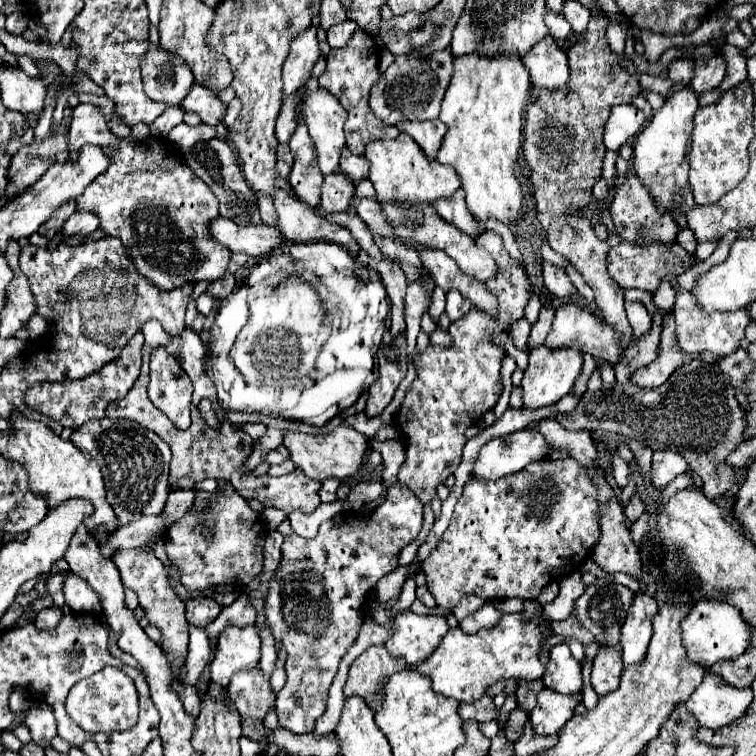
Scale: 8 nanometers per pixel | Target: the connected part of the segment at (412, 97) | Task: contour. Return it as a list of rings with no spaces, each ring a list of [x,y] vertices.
[[[435,51],[429,57],[395,57],[395,63],[381,73],[379,81],[371,87],[369,107],[387,125],[397,125],[399,121],[427,121],[437,119],[441,111],[443,95],[451,79],[451,51]]]

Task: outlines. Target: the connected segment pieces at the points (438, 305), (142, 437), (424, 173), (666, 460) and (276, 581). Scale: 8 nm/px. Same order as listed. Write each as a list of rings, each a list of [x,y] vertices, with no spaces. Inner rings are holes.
[[[435,289],[433,297],[431,297],[431,305],[429,305],[429,315],[433,317],[433,321],[439,321],[439,315],[445,311],[445,291],[443,289]]]
[[[91,419],[83,427],[75,429],[71,443],[85,449],[101,467],[107,501],[115,509],[121,525],[129,525],[143,515],[159,515],[169,497],[169,445],[149,429],[141,429],[139,423],[129,419]]]
[[[401,133],[397,139],[371,141],[365,153],[371,163],[369,181],[377,191],[377,199],[383,201],[427,201],[435,203],[439,199],[449,199],[461,187],[461,181],[451,169],[451,165],[441,165],[437,161],[427,161],[427,155],[419,145],[407,135]]]
[[[657,451],[653,453],[653,469],[651,479],[657,489],[663,489],[669,481],[673,481],[677,475],[687,471],[687,463],[683,457],[679,457],[673,451]]]
[[[397,483],[387,489],[387,499],[379,505],[371,515],[357,515],[351,511],[341,511],[333,519],[325,521],[319,527],[319,535],[315,539],[303,539],[299,535],[285,537],[281,545],[283,559],[275,577],[269,583],[269,595],[265,601],[265,615],[267,623],[275,637],[275,647],[287,649],[287,683],[277,693],[277,719],[279,727],[287,729],[295,735],[311,733],[315,729],[315,721],[325,713],[327,693],[337,673],[341,657],[347,649],[355,643],[359,629],[363,625],[359,617],[359,609],[365,601],[365,595],[375,589],[377,581],[397,569],[397,559],[401,549],[411,543],[423,525],[423,503],[407,489],[405,485]]]

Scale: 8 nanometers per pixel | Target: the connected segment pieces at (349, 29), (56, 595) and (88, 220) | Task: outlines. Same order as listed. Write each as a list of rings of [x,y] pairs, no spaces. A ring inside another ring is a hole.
[[[351,20],[334,25],[327,31],[327,43],[332,49],[344,47],[357,29],[357,24]]]
[[[57,573],[57,575],[51,575],[47,579],[47,593],[53,597],[53,603],[57,607],[63,607],[65,599],[63,599],[63,581],[65,581],[65,575]]]
[[[75,211],[69,221],[65,221],[63,225],[63,235],[75,236],[81,235],[85,237],[86,235],[91,235],[93,231],[99,229],[99,217],[95,217],[95,213],[79,213]]]

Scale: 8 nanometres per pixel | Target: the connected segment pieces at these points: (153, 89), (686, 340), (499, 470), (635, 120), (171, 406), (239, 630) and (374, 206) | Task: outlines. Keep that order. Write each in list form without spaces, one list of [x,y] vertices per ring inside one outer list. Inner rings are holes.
[[[161,47],[149,49],[141,61],[141,73],[145,93],[165,105],[179,105],[193,85],[191,69],[181,63],[177,53],[165,53]]]
[[[679,291],[677,293],[677,301],[675,301],[671,313],[675,317],[677,325],[677,343],[687,353],[703,353],[703,351],[711,351],[715,355],[731,353],[739,347],[739,341],[743,339],[745,327],[749,323],[749,315],[745,309],[739,309],[733,313],[711,313],[711,315],[701,313],[699,307],[695,305],[695,297],[691,291]]]
[[[523,429],[517,433],[509,433],[491,439],[481,447],[471,475],[473,479],[495,481],[523,469],[531,461],[543,459],[549,451],[551,447],[537,431]]]
[[[633,105],[613,107],[605,123],[605,135],[603,135],[605,149],[619,153],[619,147],[627,143],[631,137],[635,137],[637,131],[643,127],[643,123],[645,123],[645,115],[641,109]]]
[[[150,358],[150,382],[148,386],[148,395],[151,401],[179,427],[179,429],[187,429],[191,425],[191,415],[189,415],[189,405],[191,405],[191,381],[189,377],[180,367],[178,361],[165,361],[165,373],[157,373],[151,377],[151,358]]]
[[[227,625],[217,639],[213,661],[209,665],[211,681],[227,687],[231,675],[245,667],[255,667],[261,657],[261,641],[255,625],[235,627]]]
[[[355,199],[349,203],[349,209],[353,209],[363,221],[365,225],[371,229],[371,233],[383,235],[383,237],[393,237],[391,233],[391,225],[385,221],[385,215],[379,207],[379,201],[375,199]]]

